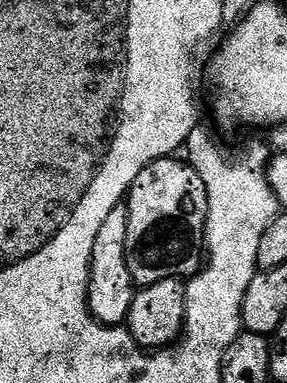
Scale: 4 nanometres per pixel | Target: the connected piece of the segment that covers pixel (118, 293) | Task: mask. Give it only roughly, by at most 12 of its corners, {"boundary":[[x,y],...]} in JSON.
{"boundary":[[120,205],[93,241],[87,304],[106,327],[126,324],[137,284],[125,261]]}

